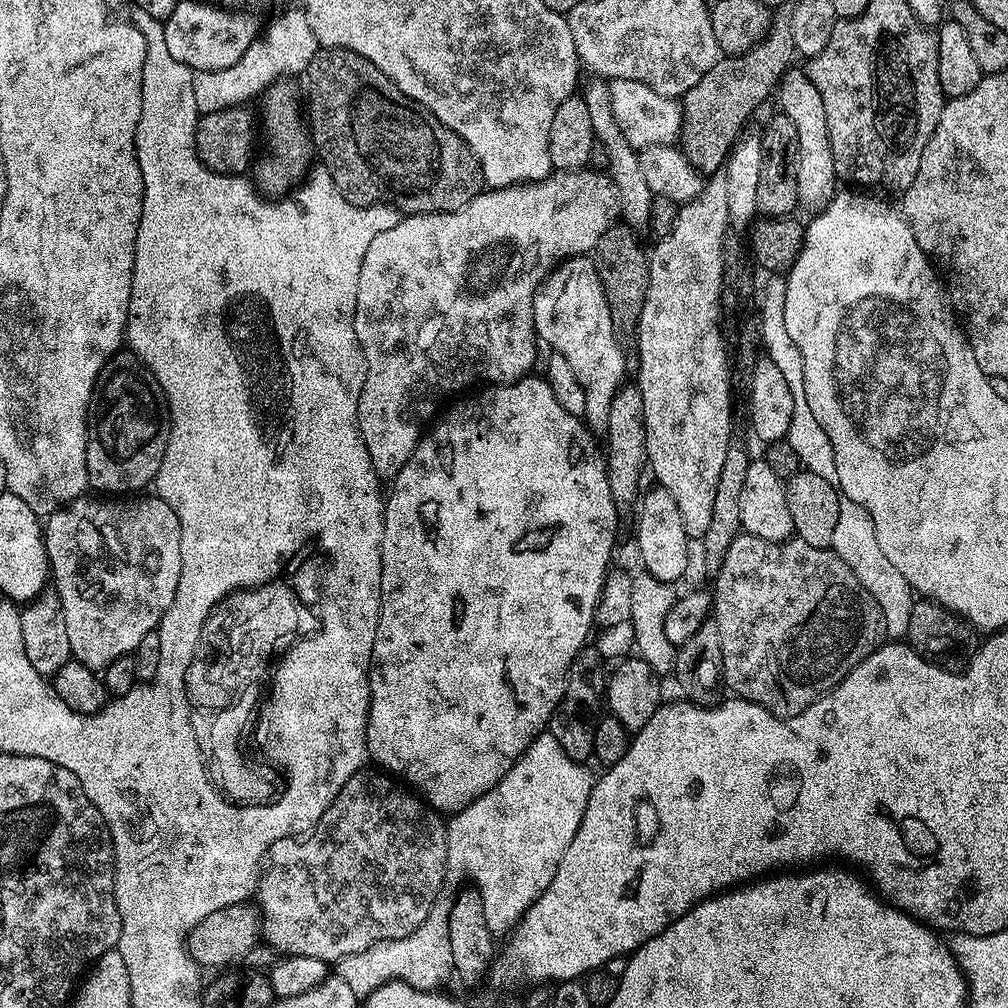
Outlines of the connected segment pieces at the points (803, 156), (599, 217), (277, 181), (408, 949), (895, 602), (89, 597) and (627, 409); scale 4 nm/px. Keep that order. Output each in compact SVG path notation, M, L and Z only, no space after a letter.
M797 66L790 67L781 78L778 96L779 94L779 111L786 118L790 118L790 122L794 122L794 130L798 130L796 181L800 204L809 204L812 210L819 210L838 191L838 177L834 170L834 154L830 150L830 134L826 130L826 110L822 106L822 97L818 95L814 82L810 82L807 71Z
M585 166L575 170L556 170L544 180L531 184L512 184L509 188L481 190L474 199L466 202L466 206L453 212L421 212L405 215L398 222L398 226L390 226L390 230L382 230L382 234L378 234L374 242L370 242L366 250L366 258L362 258L362 270L358 274L356 317L352 320L356 340L364 352L368 367L356 417L364 445L370 454L370 462L381 481L395 480L402 466L406 466L406 462L414 454L416 443L421 436L425 435L426 425L437 415L436 399L439 396L448 396L451 392L463 393L465 391L463 388L467 384L479 385L481 382L488 386L511 384L513 380L521 380L523 376L533 371L532 363L536 360L536 344L538 345L534 326L534 294L540 289L540 283L551 273L557 262L569 256L591 253L595 249L598 238L602 238L602 234L606 234L606 230L613 228L620 219L620 199L611 176L607 171Z
M276 82L267 89L264 99L268 104L268 111L262 116L262 126L269 136L268 152L257 159L254 164L256 172L255 183L259 191L264 194L284 194L293 186L299 185L305 179L310 165L314 160L314 149L310 143L309 133L306 131L305 121L302 119L302 108L296 105L296 92L286 82Z
M437 899L426 922L422 922L422 926L414 930L414 934L397 940L383 940L382 943L370 946L358 954L350 954L339 961L338 975L346 980L347 985L359 998L369 996L371 992L378 990L378 986L388 984L391 980L400 980L403 984L425 990L436 990L444 986L440 984L446 983L454 976L448 937L449 907L447 899Z
M856 506L848 510L842 510L838 514L838 523L834 526L834 538L832 539L831 551L835 552L846 566L862 582L862 586L878 602L882 610L884 619L884 630L889 637L904 638L908 635L910 626L910 610L914 603L914 593L911 586L902 578L902 573L890 566L890 561L886 559L886 553L882 551L882 546L878 546L878 534L874 534L874 522L863 508Z
M149 494L145 500L136 500L140 498L88 499L72 500L47 517L46 523L43 525L44 545L50 565L50 576L54 581L54 590L60 595L62 614L66 614L66 631L70 637L72 659L91 668L103 670L106 666L110 666L110 662L114 662L114 658L122 658L135 653L136 647L142 642L142 638L146 638L146 634L157 631L160 626L160 619L166 614L166 610L170 609L170 604L174 601L175 591L178 590L179 575L182 573L181 533L178 526L178 514L174 514L172 507L155 494Z
M625 383L614 394L614 402L610 402L610 422L606 435L608 435L608 448L606 444L608 481L610 482L610 492L614 494L614 502L618 506L635 505L642 492L640 475L646 472L648 463L646 418L642 406L642 394L635 383Z

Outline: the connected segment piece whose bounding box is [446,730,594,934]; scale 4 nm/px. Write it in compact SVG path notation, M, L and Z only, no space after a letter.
M545 730L530 741L515 766L483 796L482 804L480 800L470 802L447 821L448 868L472 879L469 881L484 900L486 926L494 934L511 933L530 905L550 886L558 862L562 862L562 854L566 854L566 846L570 846L582 822L592 793L594 776L584 767L581 761L571 760L562 746L558 746L558 738Z

